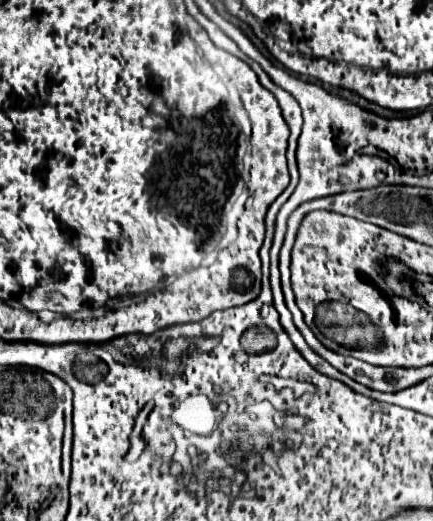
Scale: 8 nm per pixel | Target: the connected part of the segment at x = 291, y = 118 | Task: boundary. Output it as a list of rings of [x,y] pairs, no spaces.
[[[249,66],[249,68],[257,74],[259,82],[261,82],[269,92],[273,92],[273,96],[277,98],[277,102],[279,102],[279,106],[281,106],[281,112],[283,112],[283,118],[285,118],[285,122],[287,122],[287,126],[289,126],[289,130],[291,130],[291,136],[289,136],[289,138],[297,140],[299,134],[301,134],[301,124],[303,124],[301,108],[299,108],[297,100],[295,100],[289,92],[285,92],[285,90],[279,88],[277,84],[273,84],[271,78],[263,72],[263,68],[257,68],[257,66]]]

